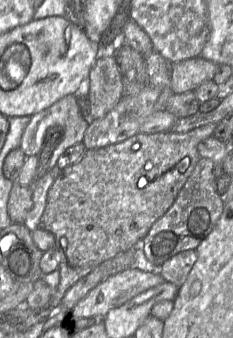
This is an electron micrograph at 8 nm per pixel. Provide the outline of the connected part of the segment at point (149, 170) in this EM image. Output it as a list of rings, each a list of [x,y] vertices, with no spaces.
[[[215,125],[186,133],[142,134],[99,149],[87,150],[76,163],[63,169],[47,194],[40,227],[55,236],[59,252],[60,282],[52,290],[50,310],[60,307],[66,292],[101,263],[134,250],[152,225],[174,203],[201,158],[198,144],[212,137]]]

